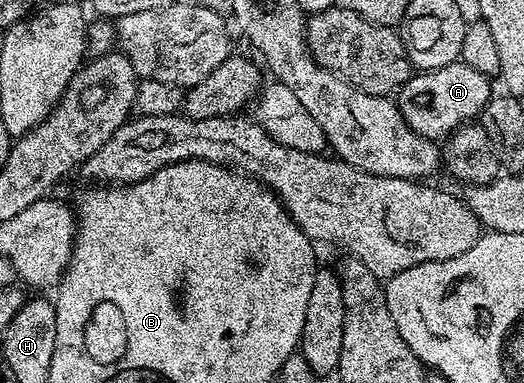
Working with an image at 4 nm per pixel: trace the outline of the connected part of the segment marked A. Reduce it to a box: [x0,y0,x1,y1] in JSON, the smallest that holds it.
[397,59,493,142]

